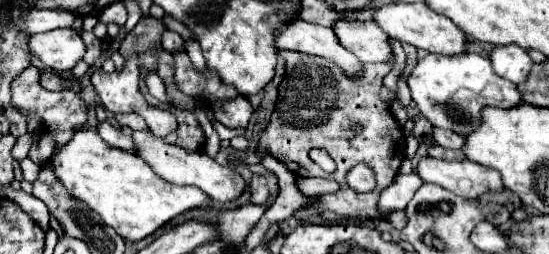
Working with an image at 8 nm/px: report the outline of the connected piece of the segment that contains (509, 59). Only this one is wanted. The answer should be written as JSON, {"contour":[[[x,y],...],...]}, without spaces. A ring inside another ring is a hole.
{"contour":[[[508,44],[508,46],[494,46],[494,50],[490,52],[490,62],[492,68],[498,76],[520,84],[524,82],[524,78],[528,76],[528,70],[532,66],[530,56],[526,54],[524,48],[516,46],[516,44]]]}

